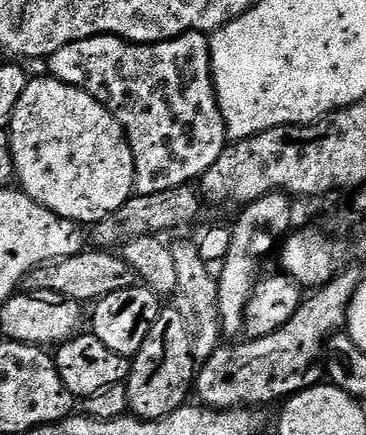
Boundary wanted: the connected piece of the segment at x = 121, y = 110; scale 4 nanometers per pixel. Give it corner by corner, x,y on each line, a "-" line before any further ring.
185,32
184,35
178,36
174,40
162,40
159,44
131,44
128,40
121,40
119,36
93,36
92,38
84,38
83,40
77,40
72,42
68,46
60,46
60,50
56,50
48,58
48,64
50,64
49,75
55,80
64,82
65,84
71,84
76,86
80,90
84,90
88,94
92,94
92,98
96,98
96,102
100,102
106,107
107,110
117,118
120,122
120,126
126,132
126,140
130,143
130,149
132,150
132,158
134,159
134,191
137,195
147,196
148,194
160,194
160,190
172,190
176,186
184,186
185,184
190,184
191,182
197,181
201,176
203,176
207,170
212,166
212,162
216,162
216,158
220,158
222,151
228,147
228,137
226,135
226,123
224,118
220,114
220,108
218,106
218,95
214,90
214,75
210,72
210,41
208,39
207,33
205,32

